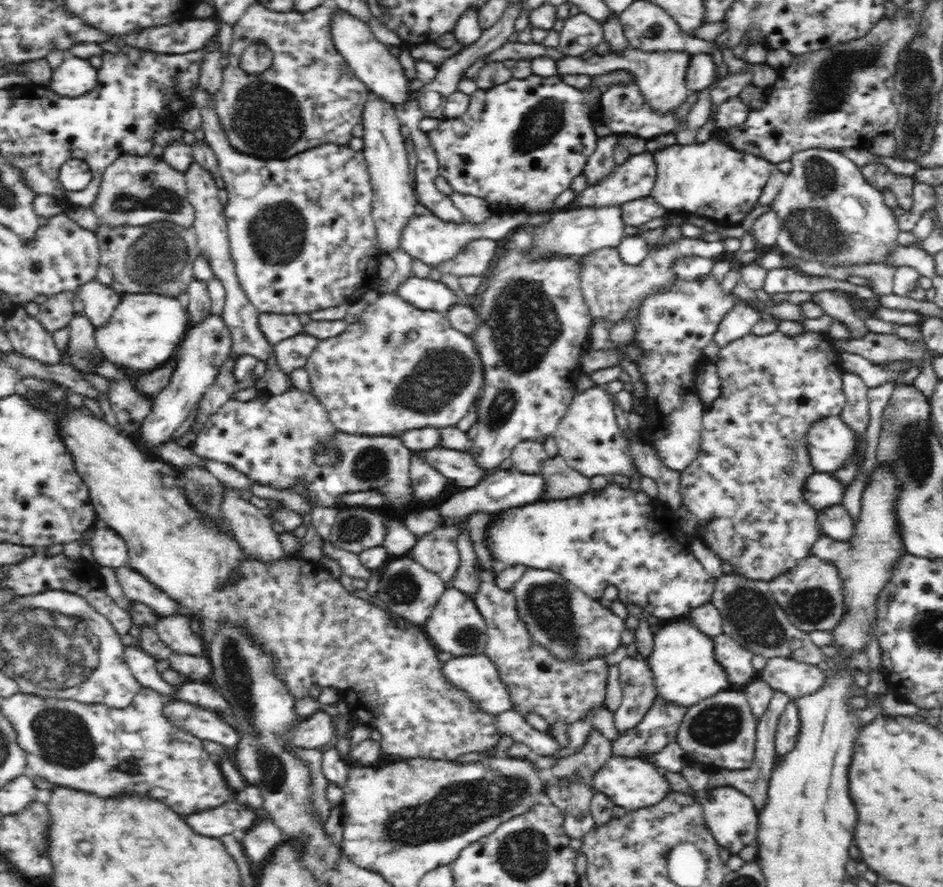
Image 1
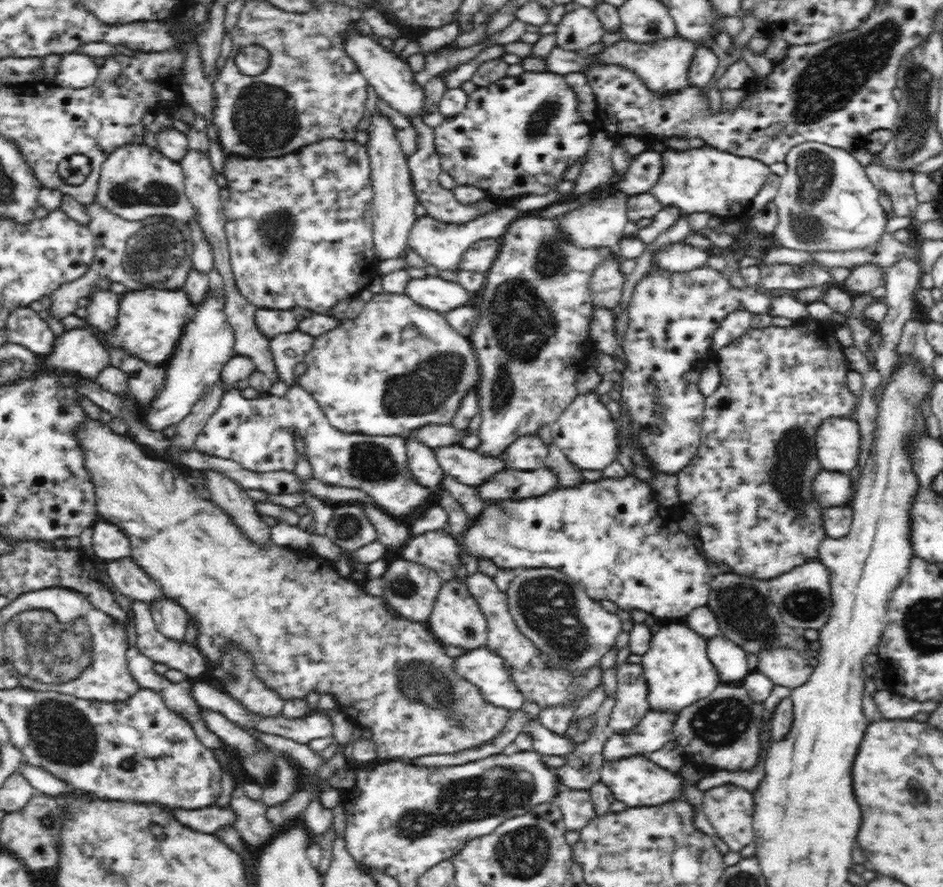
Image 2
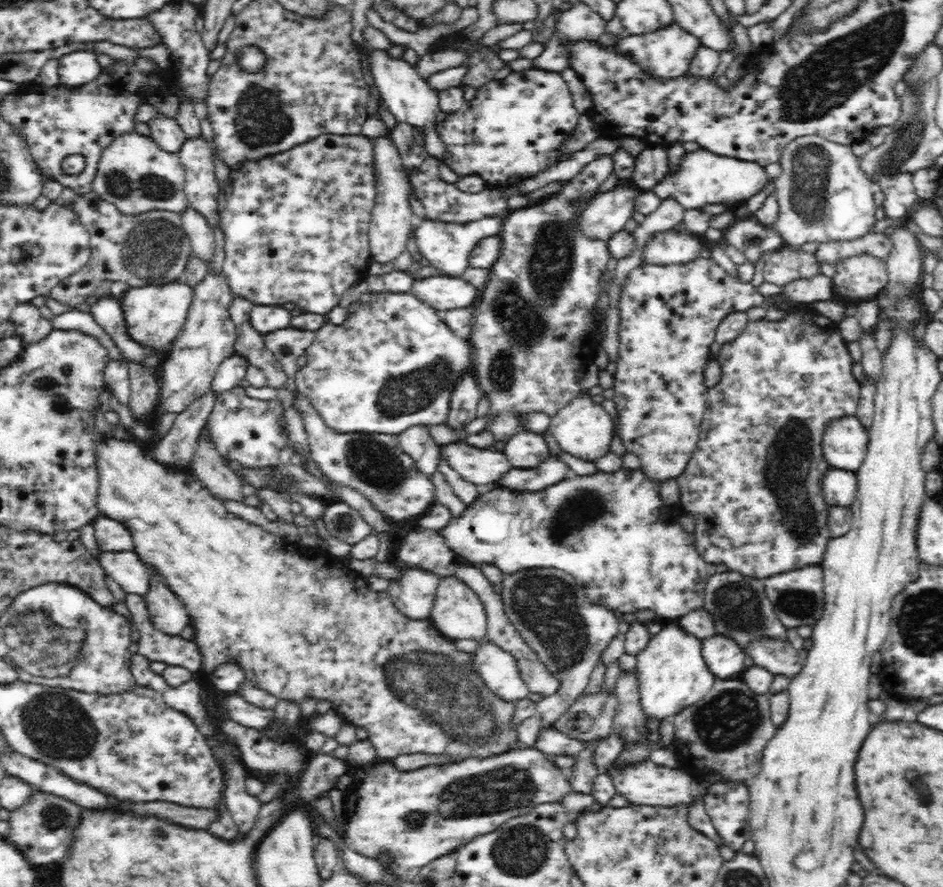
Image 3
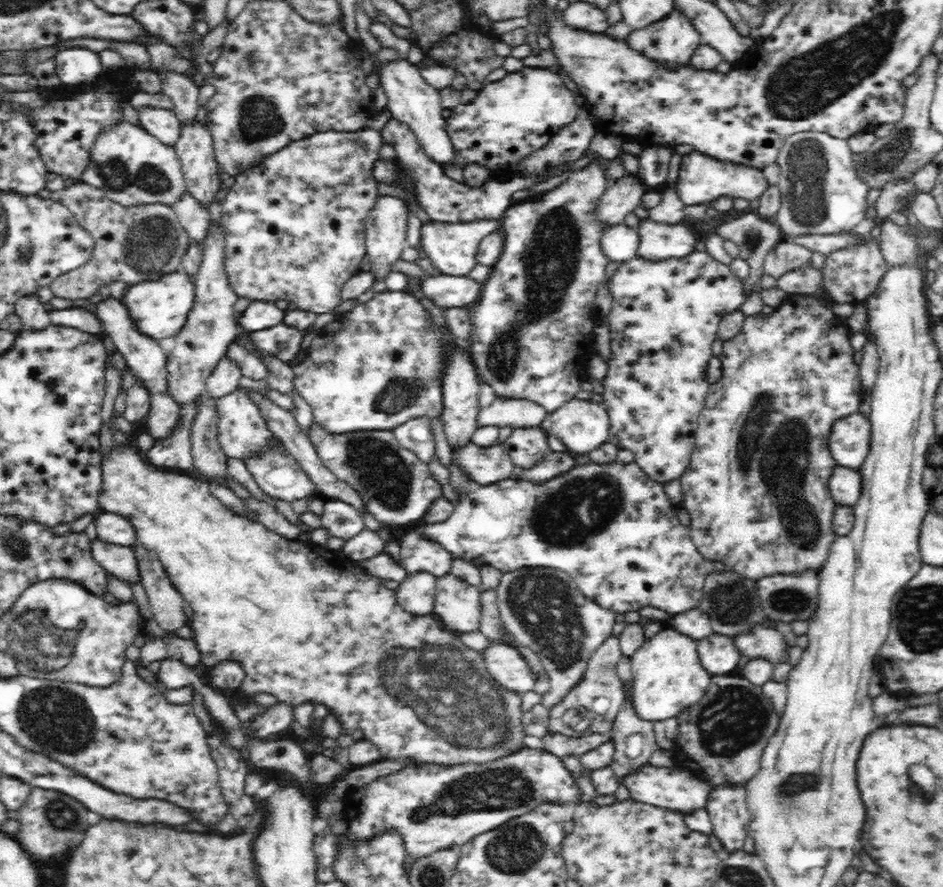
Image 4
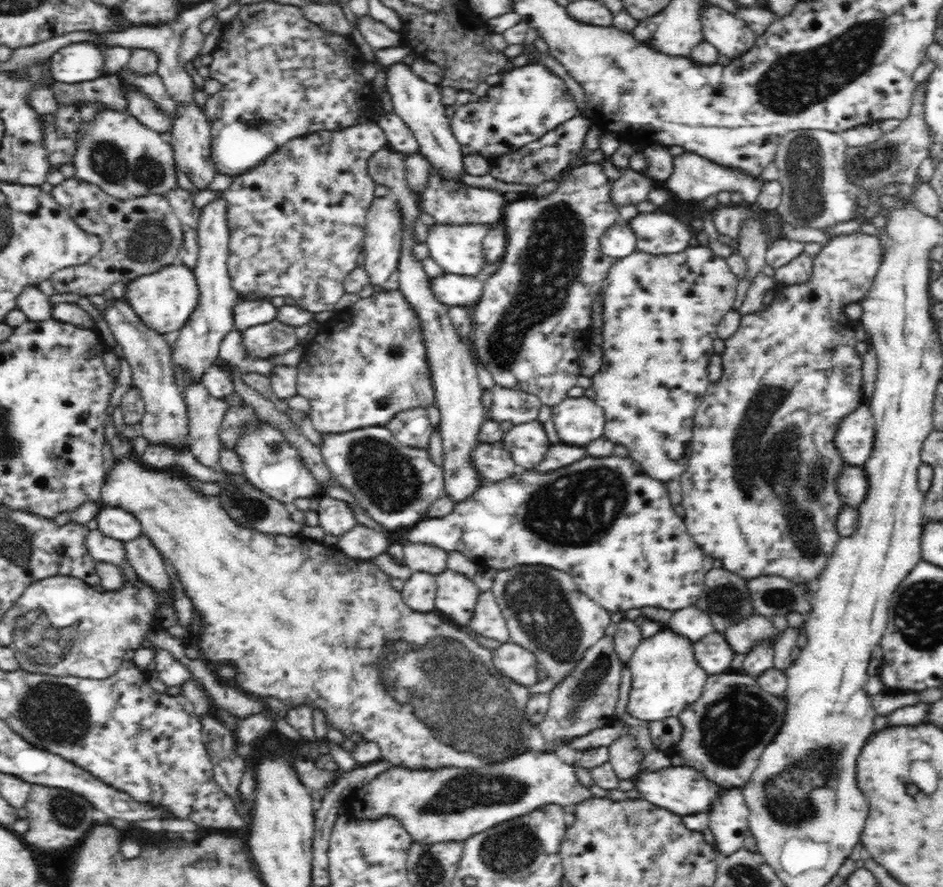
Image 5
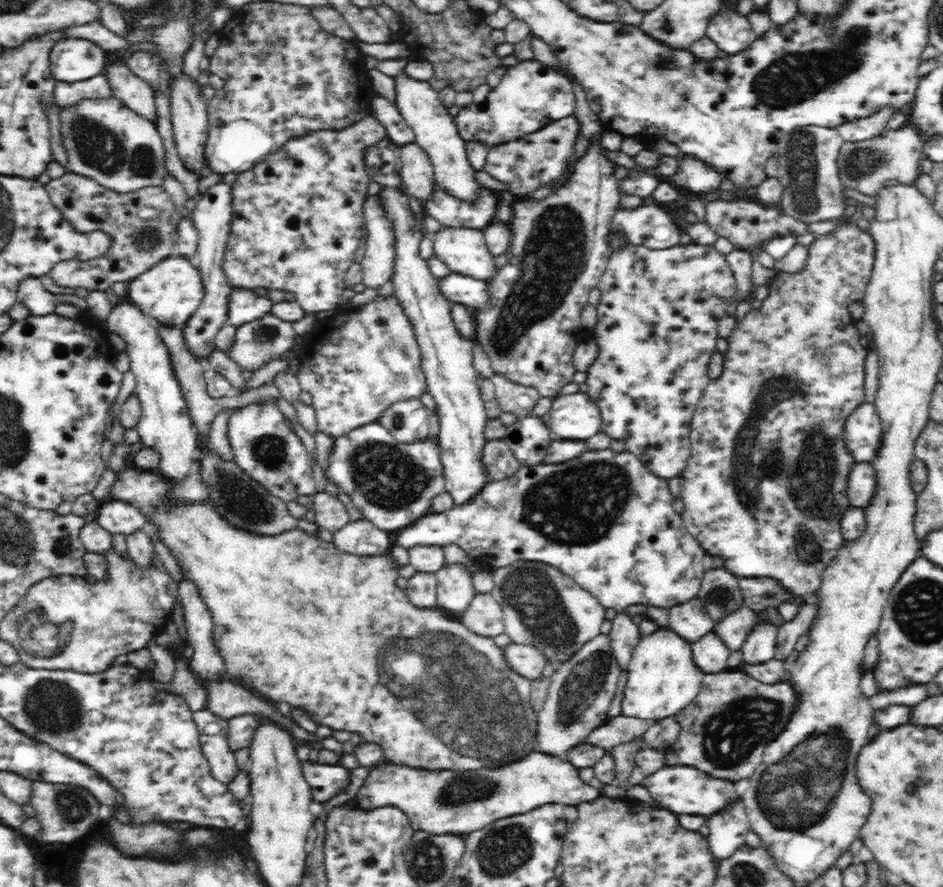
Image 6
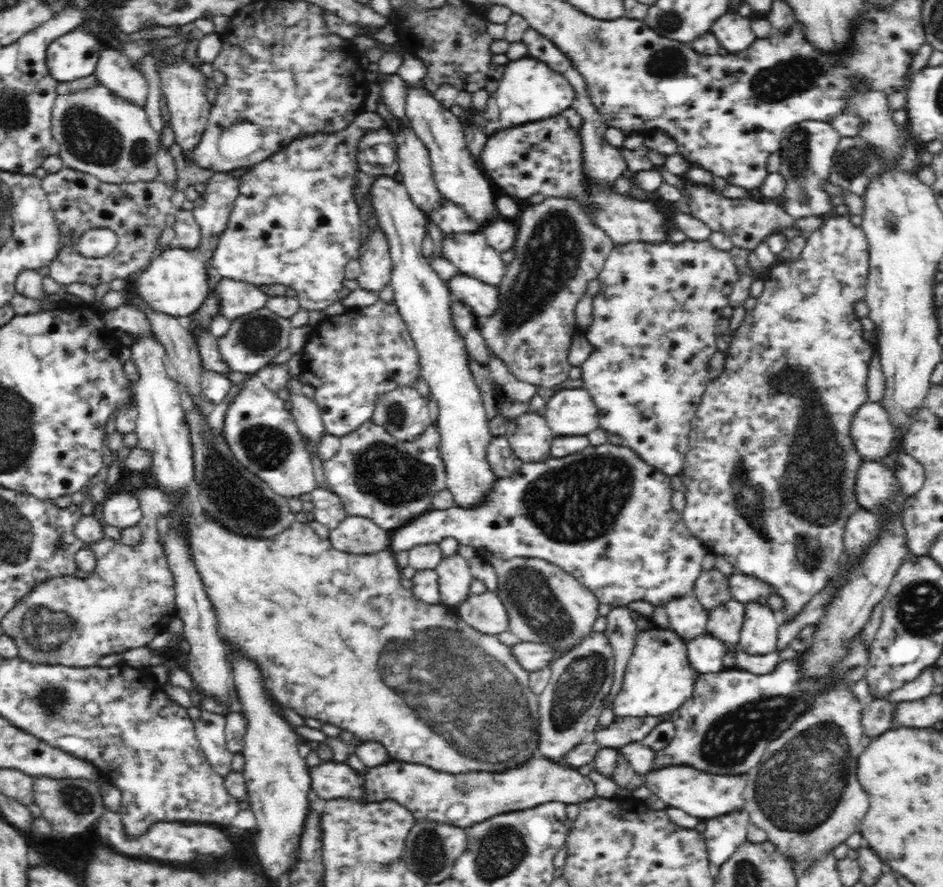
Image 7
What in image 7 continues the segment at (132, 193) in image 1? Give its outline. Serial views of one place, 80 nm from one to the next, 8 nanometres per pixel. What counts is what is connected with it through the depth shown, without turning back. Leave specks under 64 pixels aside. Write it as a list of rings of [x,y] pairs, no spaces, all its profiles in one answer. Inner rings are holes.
[[[99,81],[70,94],[57,94],[51,113],[51,130],[64,167],[110,183],[159,178],[155,157],[159,141],[144,107],[112,92]]]

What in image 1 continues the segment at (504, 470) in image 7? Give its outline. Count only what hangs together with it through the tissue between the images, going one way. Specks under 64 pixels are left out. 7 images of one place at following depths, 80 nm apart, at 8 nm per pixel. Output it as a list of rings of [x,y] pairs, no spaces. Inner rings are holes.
[[[438,447],[424,450],[427,462],[441,472],[446,479],[454,481],[459,488],[468,489],[489,475],[482,465],[474,459],[470,450],[454,450],[454,448]]]

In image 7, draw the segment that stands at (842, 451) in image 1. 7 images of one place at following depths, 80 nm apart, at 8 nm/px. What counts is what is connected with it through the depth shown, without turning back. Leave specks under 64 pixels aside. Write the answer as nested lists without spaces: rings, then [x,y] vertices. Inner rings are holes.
[[[881,402],[862,404],[854,414],[850,435],[866,461],[885,460],[903,445],[900,427]]]

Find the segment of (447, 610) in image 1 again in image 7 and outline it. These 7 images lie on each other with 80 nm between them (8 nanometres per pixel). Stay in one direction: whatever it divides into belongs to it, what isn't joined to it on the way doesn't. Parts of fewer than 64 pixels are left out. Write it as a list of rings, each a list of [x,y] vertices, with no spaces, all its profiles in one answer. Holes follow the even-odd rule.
[[[459,551],[443,554],[434,569],[438,573],[441,604],[457,608],[470,595],[473,576],[468,561]]]

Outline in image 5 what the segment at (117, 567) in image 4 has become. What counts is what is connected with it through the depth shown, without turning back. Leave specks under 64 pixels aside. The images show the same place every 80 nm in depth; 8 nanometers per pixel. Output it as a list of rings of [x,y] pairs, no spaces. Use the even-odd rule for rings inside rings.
[[[98,528],[96,530],[88,530],[85,546],[93,560],[110,561],[118,568],[126,564],[124,562],[126,554],[123,544],[110,536],[106,536]]]

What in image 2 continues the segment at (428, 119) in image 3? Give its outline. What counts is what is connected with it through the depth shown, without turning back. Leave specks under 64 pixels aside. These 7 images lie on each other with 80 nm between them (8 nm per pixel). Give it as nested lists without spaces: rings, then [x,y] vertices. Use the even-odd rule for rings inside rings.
[[[355,26],[347,40],[347,52],[357,63],[358,69],[366,77],[367,83],[372,86],[378,97],[388,102],[390,108],[398,110],[409,121],[414,119],[422,120],[428,113],[425,110],[426,93],[425,88],[414,77],[415,72],[410,69],[406,61],[399,60],[392,52],[380,47],[371,39],[371,36],[358,36],[355,34]]]

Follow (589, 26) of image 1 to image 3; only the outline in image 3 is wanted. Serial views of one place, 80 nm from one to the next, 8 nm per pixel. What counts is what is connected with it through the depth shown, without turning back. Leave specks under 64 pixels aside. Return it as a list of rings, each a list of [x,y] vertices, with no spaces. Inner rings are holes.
[[[582,2],[559,15],[555,30],[562,44],[566,39],[597,39],[607,27],[605,18]]]

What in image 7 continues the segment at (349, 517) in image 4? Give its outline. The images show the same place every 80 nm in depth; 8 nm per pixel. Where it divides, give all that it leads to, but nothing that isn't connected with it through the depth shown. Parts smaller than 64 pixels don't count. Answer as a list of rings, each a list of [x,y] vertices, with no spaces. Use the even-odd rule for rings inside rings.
[[[316,486],[310,495],[314,505],[310,517],[320,522],[329,532],[338,528],[338,524],[347,516],[340,498],[328,488],[320,486]]]

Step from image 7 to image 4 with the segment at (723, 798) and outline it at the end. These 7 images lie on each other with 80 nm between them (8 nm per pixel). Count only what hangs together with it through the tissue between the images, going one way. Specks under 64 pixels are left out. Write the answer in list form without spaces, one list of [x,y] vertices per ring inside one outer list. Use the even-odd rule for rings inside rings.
[[[646,764],[638,772],[620,779],[620,782],[628,785],[630,798],[658,808],[681,812],[684,815],[700,808],[706,809],[710,794],[714,790],[714,786],[710,786],[710,783],[702,776],[696,776],[694,772],[690,772],[690,769],[680,766],[654,768]]]

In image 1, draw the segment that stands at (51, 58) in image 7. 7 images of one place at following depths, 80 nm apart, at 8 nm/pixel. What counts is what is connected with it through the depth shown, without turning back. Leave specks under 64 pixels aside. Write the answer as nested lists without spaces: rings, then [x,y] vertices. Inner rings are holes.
[[[67,55],[64,62],[53,69],[49,86],[72,98],[93,89],[97,80],[97,69],[88,59]]]

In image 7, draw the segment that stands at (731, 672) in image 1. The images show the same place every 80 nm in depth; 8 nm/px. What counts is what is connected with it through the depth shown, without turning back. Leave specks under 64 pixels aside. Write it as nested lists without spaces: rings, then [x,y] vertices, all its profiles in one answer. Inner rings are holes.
[[[708,632],[685,641],[689,665],[699,674],[725,670],[724,656],[727,646]]]

